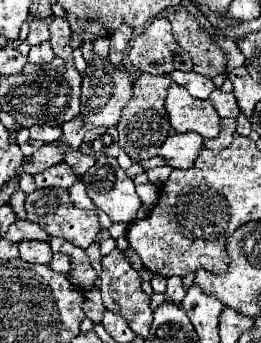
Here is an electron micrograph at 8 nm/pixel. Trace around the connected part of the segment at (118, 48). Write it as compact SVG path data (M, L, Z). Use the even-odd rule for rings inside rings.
M127 23L119 25L119 29L113 31L113 35L111 35L111 53L109 53L109 59L113 63L123 61L123 53L125 53L125 47L127 47L131 35L133 35L133 27L127 27Z

